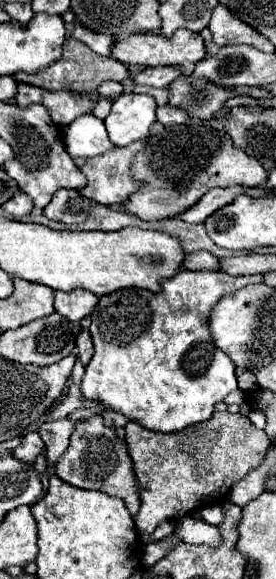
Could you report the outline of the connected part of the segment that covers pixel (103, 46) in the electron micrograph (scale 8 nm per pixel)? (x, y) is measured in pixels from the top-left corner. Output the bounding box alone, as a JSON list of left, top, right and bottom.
[72,25,118,57]

